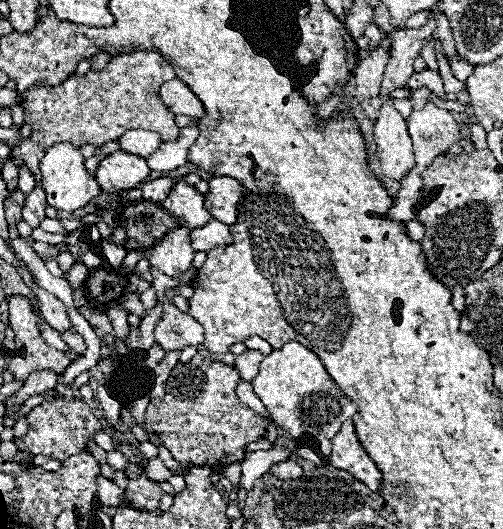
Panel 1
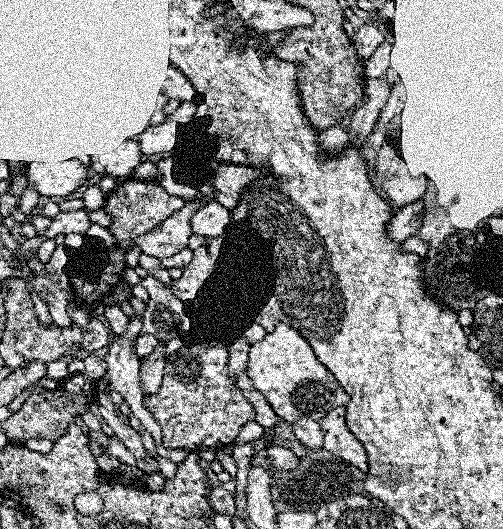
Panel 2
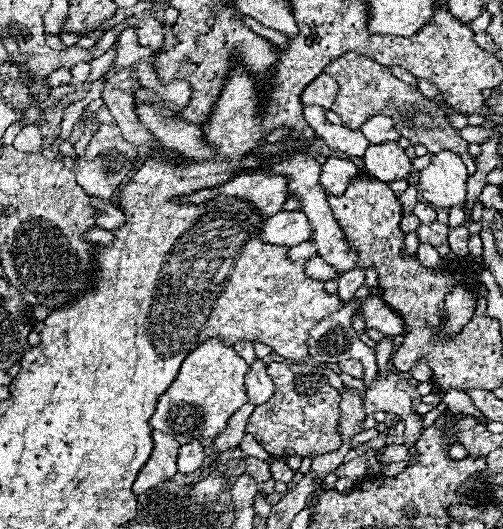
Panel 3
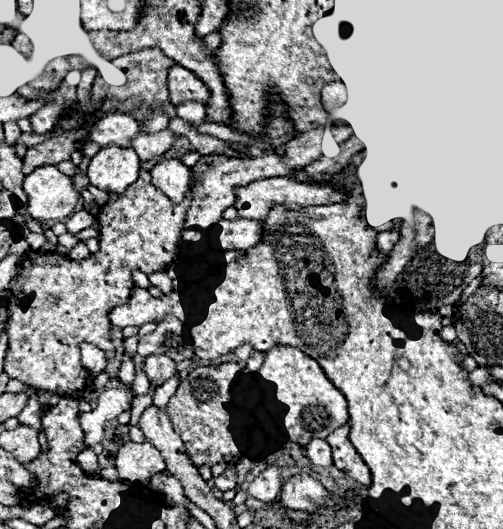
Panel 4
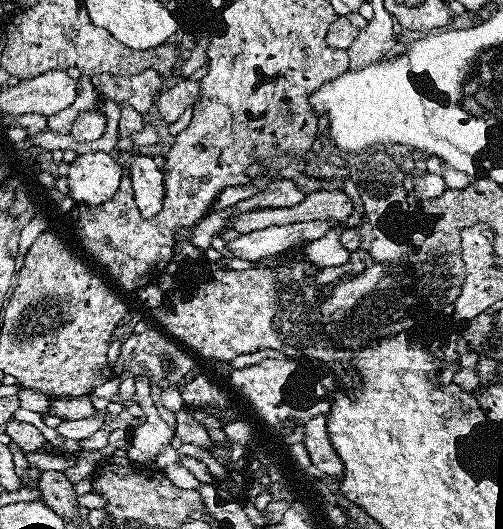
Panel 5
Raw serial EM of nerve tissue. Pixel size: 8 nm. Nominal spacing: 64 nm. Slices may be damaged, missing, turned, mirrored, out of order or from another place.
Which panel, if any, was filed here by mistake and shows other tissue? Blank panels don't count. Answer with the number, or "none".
none

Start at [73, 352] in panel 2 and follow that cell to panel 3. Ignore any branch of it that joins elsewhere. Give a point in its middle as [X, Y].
[458, 403]

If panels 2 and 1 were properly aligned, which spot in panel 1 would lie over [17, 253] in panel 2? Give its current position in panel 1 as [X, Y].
[25, 269]

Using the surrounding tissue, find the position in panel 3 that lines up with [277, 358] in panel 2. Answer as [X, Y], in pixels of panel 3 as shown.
[216, 374]

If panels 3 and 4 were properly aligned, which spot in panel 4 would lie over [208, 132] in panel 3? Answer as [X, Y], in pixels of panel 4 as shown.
[301, 132]

